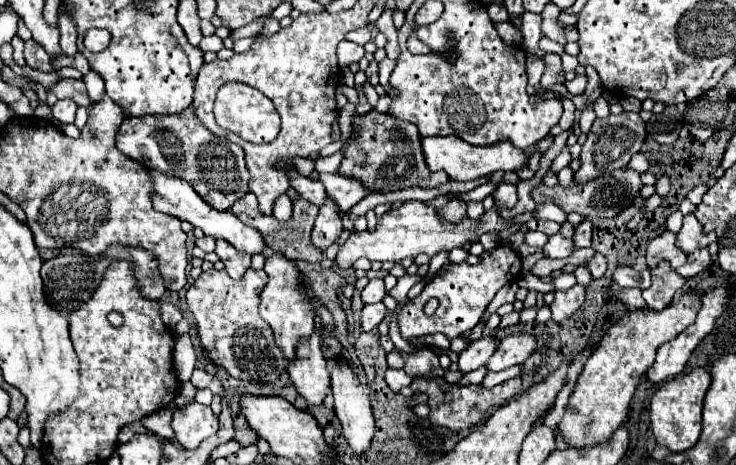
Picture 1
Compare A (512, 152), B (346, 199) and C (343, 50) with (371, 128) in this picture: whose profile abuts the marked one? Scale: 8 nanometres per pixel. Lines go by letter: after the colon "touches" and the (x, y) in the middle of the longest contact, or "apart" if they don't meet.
A: touches (427, 163)
B: touches (356, 179)
C: apart

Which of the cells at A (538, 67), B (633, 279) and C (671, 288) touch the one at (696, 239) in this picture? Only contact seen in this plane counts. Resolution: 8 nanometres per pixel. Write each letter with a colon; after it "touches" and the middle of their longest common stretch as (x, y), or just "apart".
A: apart
B: apart
C: apart

